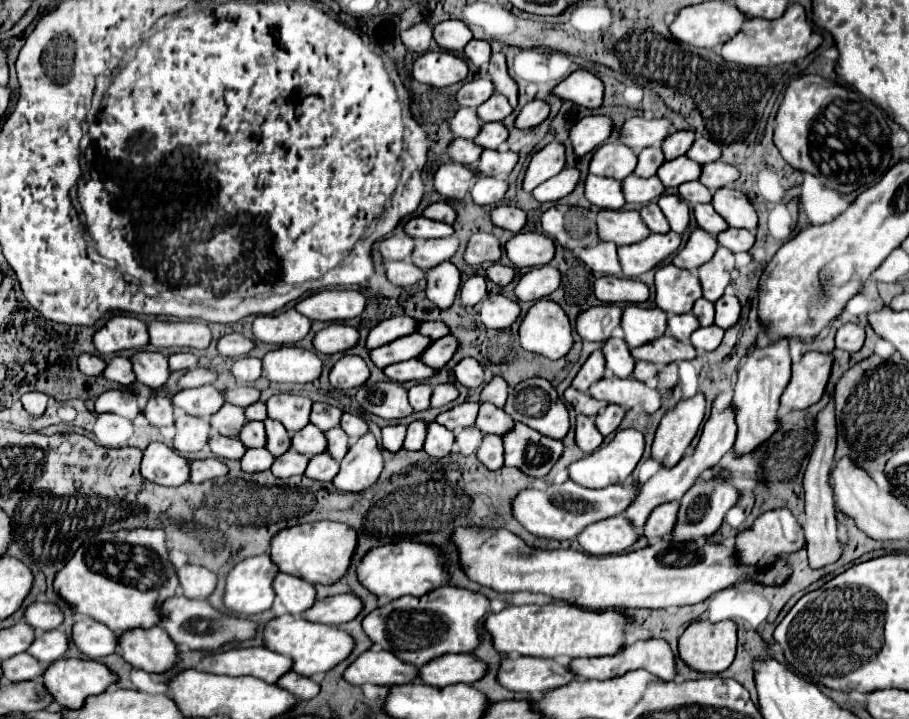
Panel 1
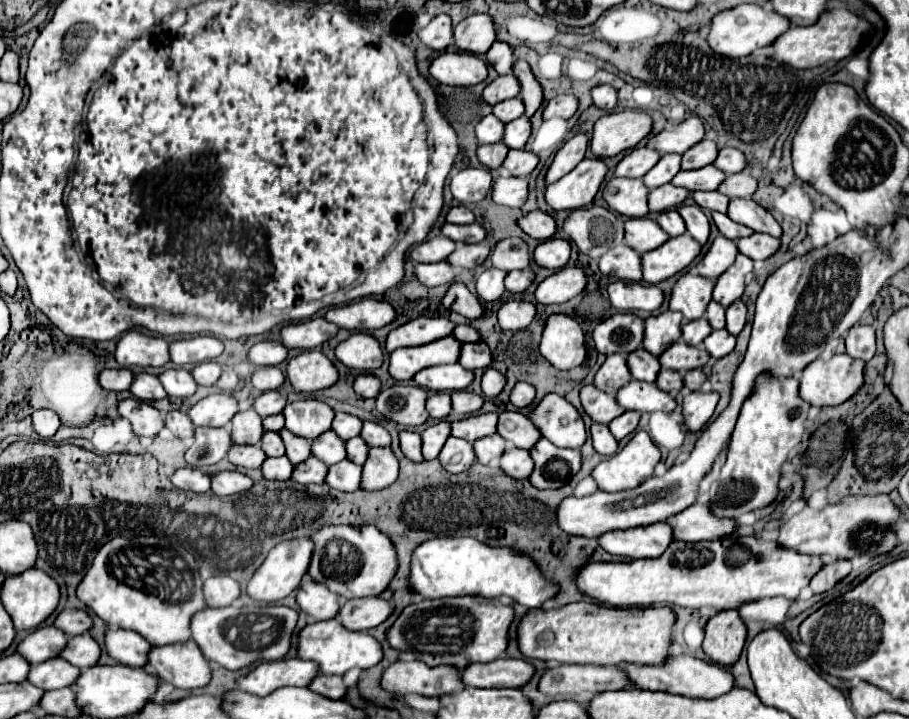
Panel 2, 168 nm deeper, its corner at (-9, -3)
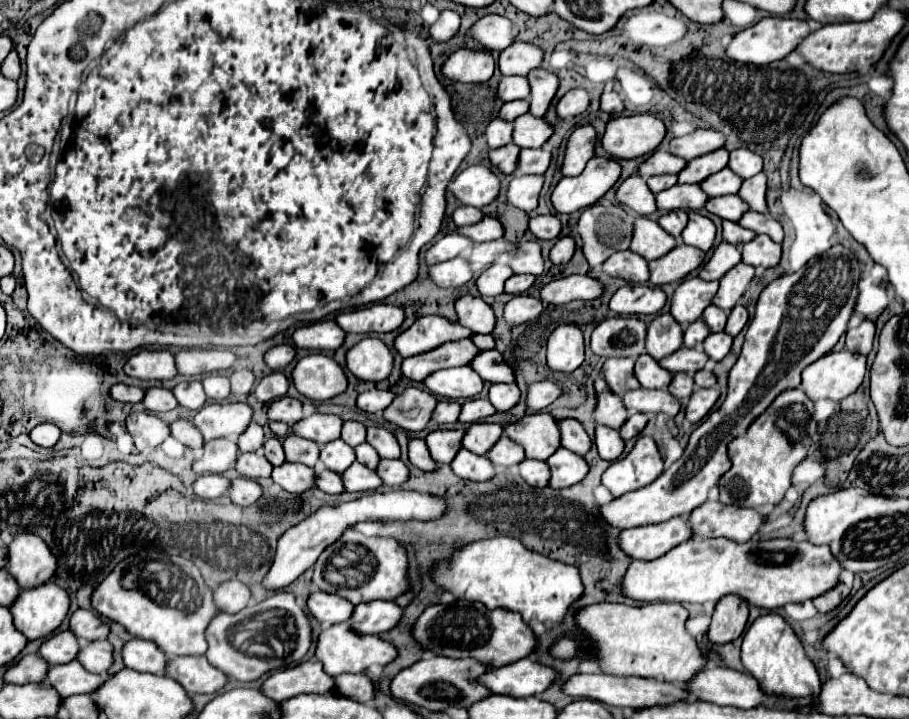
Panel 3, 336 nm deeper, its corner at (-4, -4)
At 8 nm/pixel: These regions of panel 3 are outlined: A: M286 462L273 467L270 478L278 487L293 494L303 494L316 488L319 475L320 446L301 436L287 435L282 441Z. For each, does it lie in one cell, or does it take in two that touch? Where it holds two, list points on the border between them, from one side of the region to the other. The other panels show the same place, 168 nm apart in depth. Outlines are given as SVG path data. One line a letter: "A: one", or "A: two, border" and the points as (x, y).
A: two, border (286, 461), (300, 462), (316, 467)

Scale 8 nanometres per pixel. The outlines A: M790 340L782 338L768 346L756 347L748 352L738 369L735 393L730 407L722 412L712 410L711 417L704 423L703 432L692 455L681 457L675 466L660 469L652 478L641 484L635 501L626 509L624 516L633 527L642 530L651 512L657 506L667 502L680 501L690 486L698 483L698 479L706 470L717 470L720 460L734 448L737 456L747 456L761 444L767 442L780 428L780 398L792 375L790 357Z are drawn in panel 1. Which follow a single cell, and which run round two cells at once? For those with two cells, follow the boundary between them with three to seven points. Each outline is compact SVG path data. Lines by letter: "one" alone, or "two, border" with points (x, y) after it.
A: two, border (731, 406), (736, 426), (734, 447)

